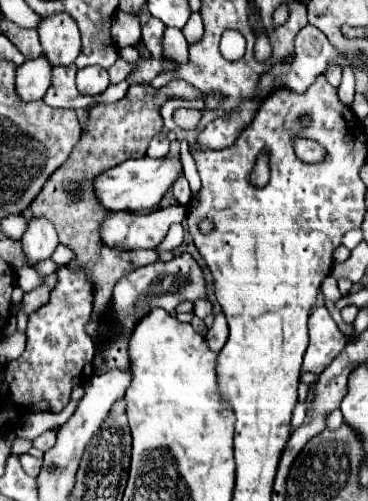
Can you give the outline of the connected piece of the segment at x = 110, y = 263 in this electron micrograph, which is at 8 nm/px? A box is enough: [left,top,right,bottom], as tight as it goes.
[30,79,198,313]

